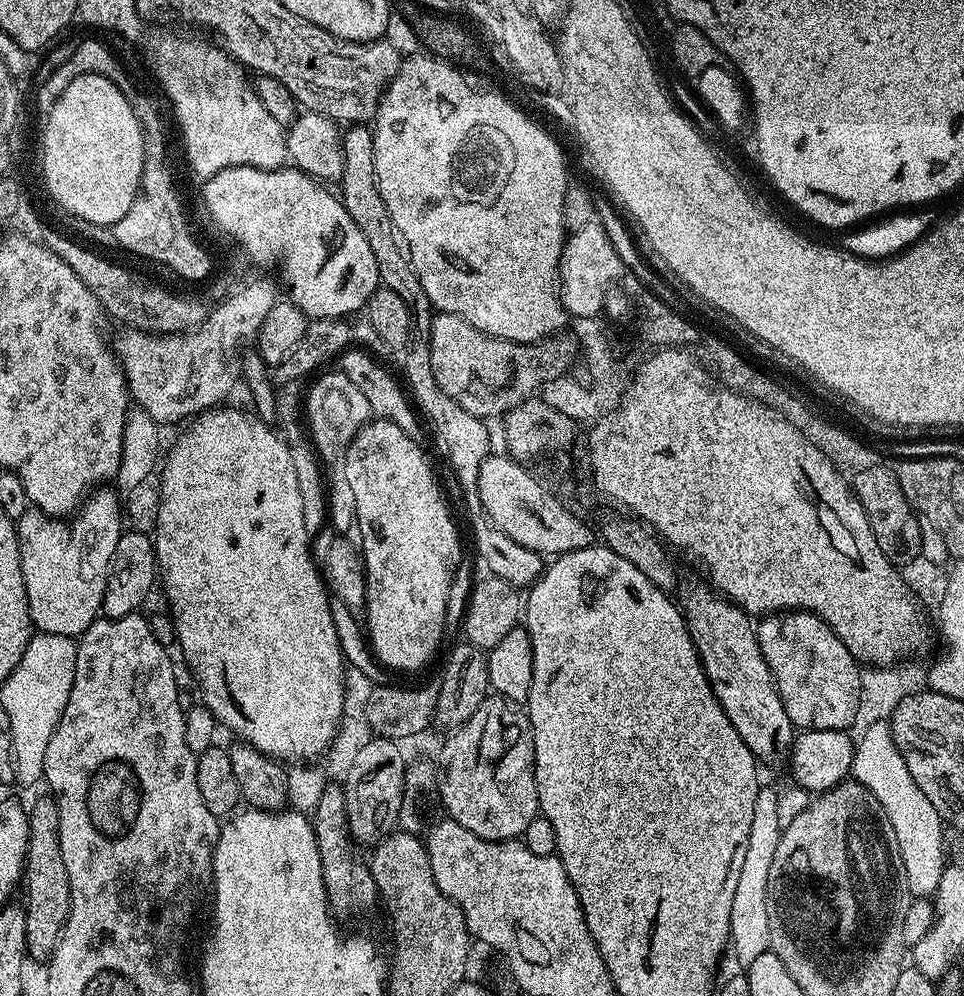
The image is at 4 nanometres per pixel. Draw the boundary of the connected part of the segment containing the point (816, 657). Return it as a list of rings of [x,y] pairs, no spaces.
[[[789,610],[763,617],[755,629],[792,725],[800,730],[847,729],[858,710],[862,668],[832,627],[813,612]]]

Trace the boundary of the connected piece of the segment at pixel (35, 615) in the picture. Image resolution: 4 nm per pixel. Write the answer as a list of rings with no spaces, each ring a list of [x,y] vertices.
[[[97,487],[79,505],[78,511],[71,517],[72,525],[68,525],[67,519],[47,516],[45,512],[39,512],[31,506],[20,515],[19,520],[15,521],[18,550],[22,562],[22,582],[26,586],[32,626],[37,633],[79,638],[101,615],[108,571],[114,558],[114,546],[118,546],[118,538],[122,531],[120,500],[108,488],[111,487]]]

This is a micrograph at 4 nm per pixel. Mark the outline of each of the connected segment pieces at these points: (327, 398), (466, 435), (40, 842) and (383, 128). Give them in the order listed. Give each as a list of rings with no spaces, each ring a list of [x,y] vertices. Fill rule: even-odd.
[[[338,370],[332,372],[321,371],[312,385],[307,385],[306,395],[303,397],[302,412],[306,417],[306,431],[314,445],[315,454],[326,468],[332,464],[340,464],[341,458],[346,458],[348,453],[348,441],[356,436],[358,430],[363,428],[369,420],[373,419],[374,413],[370,402],[366,402],[366,394],[346,378]]]
[[[420,338],[420,341],[418,340],[403,353],[403,356],[405,355],[405,377],[403,376],[403,379],[406,381],[407,391],[410,393],[415,407],[422,413],[423,419],[425,421],[432,420],[433,426],[436,427],[436,432],[440,435],[445,450],[448,451],[448,460],[453,470],[456,471],[456,480],[464,487],[464,496],[468,499],[469,506],[474,510],[479,509],[478,474],[484,457],[490,452],[487,428],[489,425],[483,419],[471,416],[439,388],[431,370],[431,346],[427,339]],[[406,379],[408,379],[408,384]]]
[[[47,799],[27,809],[28,853],[22,877],[23,903],[26,905],[26,952],[31,959],[41,962],[47,961],[55,950],[72,905],[70,878],[66,874],[66,862],[62,862],[58,806],[55,799]]]
[[[421,55],[412,56],[409,60],[407,57],[401,63],[398,74],[384,91],[371,129],[374,138],[374,174],[378,182],[378,190],[382,194],[382,202],[386,202],[392,227],[396,229],[399,239],[403,241],[410,253],[412,269],[416,272],[426,298],[436,312],[458,314],[458,318],[466,318],[470,326],[512,343],[538,343],[540,340],[563,333],[564,323],[569,323],[570,320],[568,313],[564,311],[558,291],[563,250],[563,235],[560,232],[560,199],[566,198],[570,187],[563,150],[556,145],[556,140],[550,133],[543,132],[526,113],[519,112],[506,97],[495,96],[492,92],[475,92],[464,81],[465,73],[459,67],[436,56]]]

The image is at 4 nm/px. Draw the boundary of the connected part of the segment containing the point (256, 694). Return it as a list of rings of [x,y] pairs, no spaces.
[[[217,406],[199,413],[187,425],[189,428],[177,438],[176,445],[168,452],[168,457],[163,457],[162,467],[158,472],[160,505],[154,531],[158,576],[162,581],[162,588],[164,584],[162,592],[167,599],[172,620],[176,623],[176,644],[184,655],[193,678],[200,683],[200,692],[204,695],[203,707],[211,710],[223,727],[225,724],[230,731],[237,732],[240,735],[237,737],[243,743],[252,745],[262,754],[279,762],[312,762],[315,761],[312,760],[315,756],[320,758],[327,753],[343,718],[346,660],[343,650],[340,649],[340,632],[336,629],[336,620],[332,617],[331,606],[328,605],[329,591],[321,579],[316,561],[312,559],[310,529],[306,526],[302,493],[298,490],[298,474],[294,474],[288,445],[251,411],[239,412],[236,408],[228,407]]]

